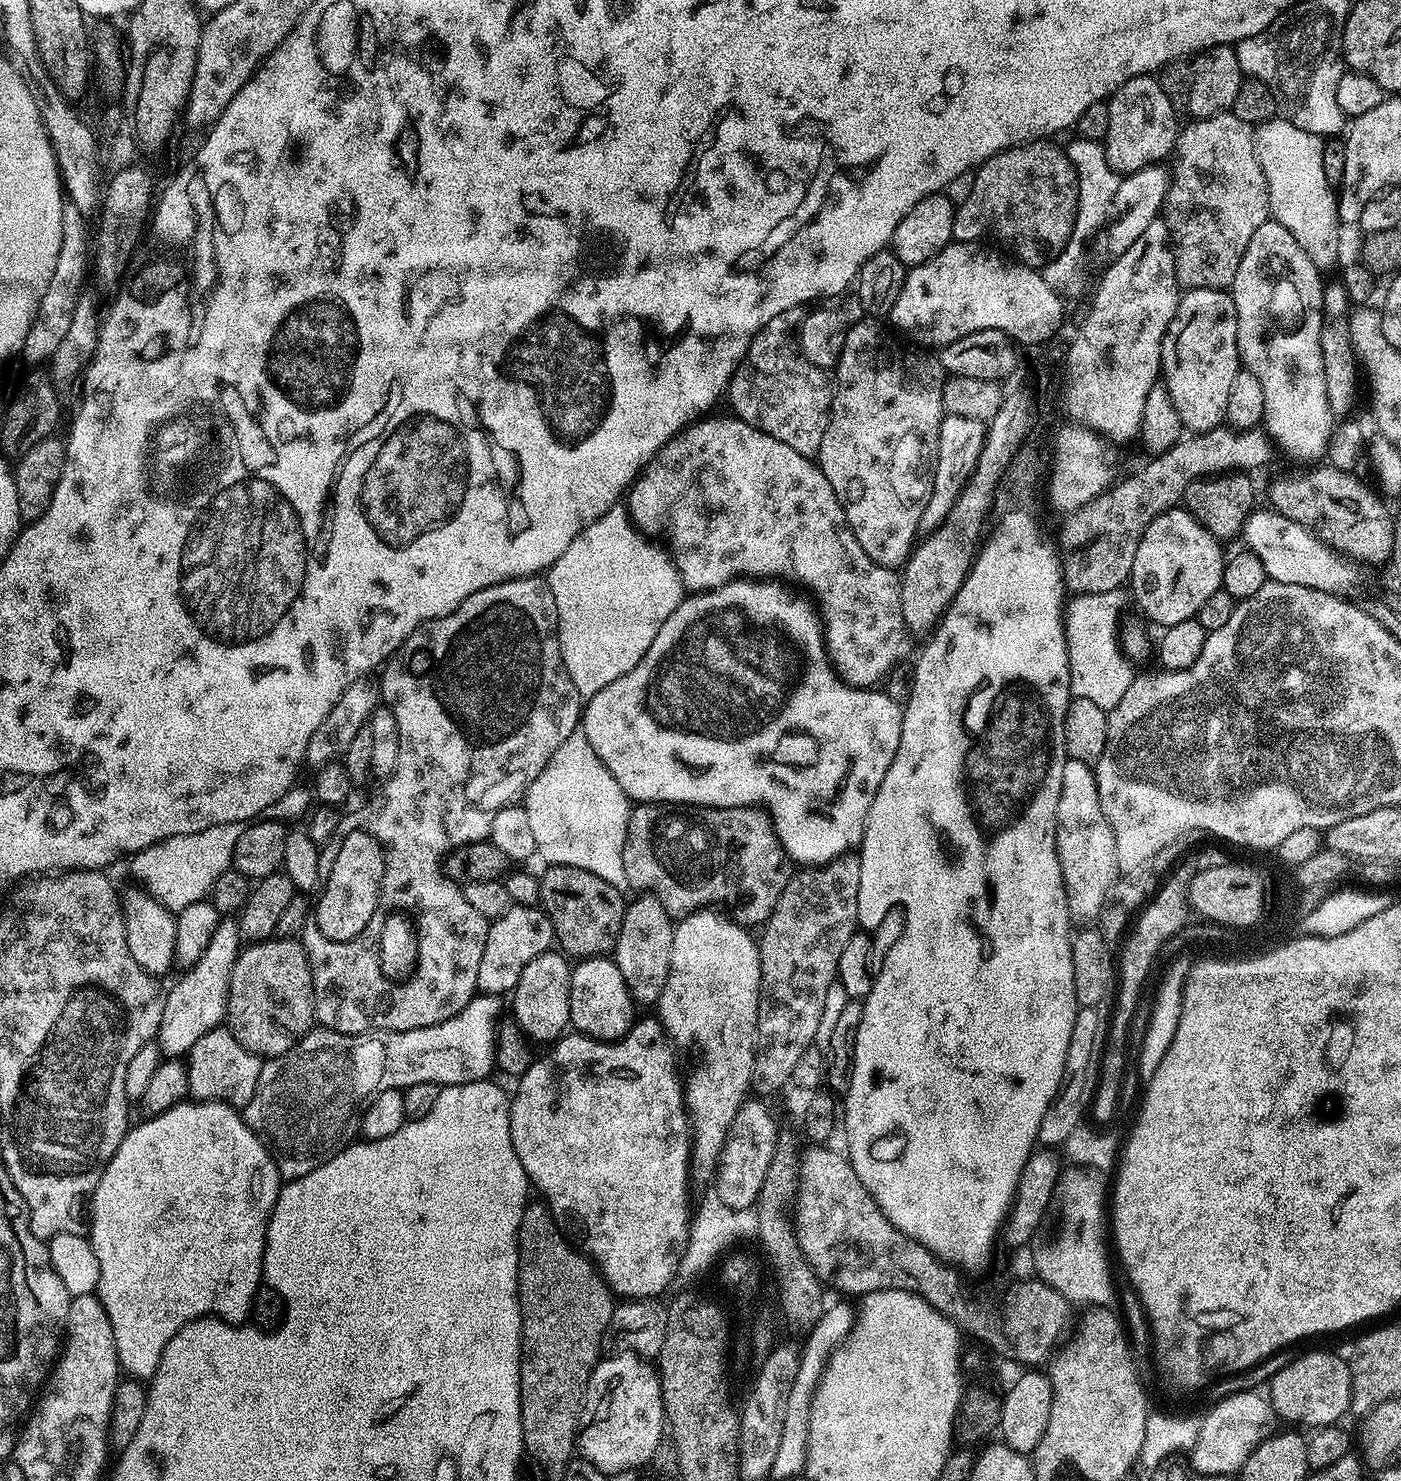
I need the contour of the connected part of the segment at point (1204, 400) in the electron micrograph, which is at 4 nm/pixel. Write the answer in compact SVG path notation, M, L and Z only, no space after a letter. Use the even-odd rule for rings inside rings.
M1189 288L1180 297L1176 317L1164 335L1160 366L1162 383L1189 433L1208 432L1225 423L1230 385L1242 370L1236 335L1238 322L1231 295L1215 288Z

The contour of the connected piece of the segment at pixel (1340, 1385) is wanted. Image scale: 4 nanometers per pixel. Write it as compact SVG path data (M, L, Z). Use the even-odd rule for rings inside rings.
M1304 1352L1297 1360L1284 1364L1272 1376L1272 1381L1266 1387L1266 1395L1272 1401L1272 1409L1281 1421L1289 1420L1289 1425L1305 1424L1308 1430L1324 1428L1327 1424L1343 1421L1343 1416L1349 1415L1351 1406L1351 1370L1349 1361L1332 1352Z

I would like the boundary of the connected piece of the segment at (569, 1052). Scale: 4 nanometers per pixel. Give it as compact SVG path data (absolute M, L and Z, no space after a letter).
M652 1018L652 1020L637 1019L633 1023L632 1029L625 1034L620 1040L605 1042L602 1040L593 1040L592 1037L583 1034L565 1034L551 1045L552 1048L544 1057L533 1059L532 1065L528 1067L525 1072L518 1078L520 1084L516 1088L516 1096L511 1097L510 1107L508 1109L508 1117L510 1118L510 1138L514 1142L514 1154L518 1154L518 1162L522 1162L522 1170L526 1170L528 1175L529 1185L533 1189L536 1188L541 1192L543 1203L546 1205L549 1212L552 1213L552 1219L555 1220L561 1230L565 1233L573 1234L572 1232L584 1232L583 1251L587 1253L593 1264L596 1265L599 1273L604 1278L604 1283L612 1289L617 1297L627 1298L629 1301L647 1301L649 1298L656 1298L660 1291L667 1286L668 1283L673 1283L676 1277L676 1268L679 1266L679 1259L682 1258L683 1251L686 1250L688 1228L690 1221L690 1206L688 1208L688 1188L689 1174L688 1174L688 1157L690 1155L690 1129L688 1126L688 1116L684 1111L684 1096L682 1089L681 1077L676 1077L676 1056L673 1045L670 1043L668 1036L664 1033L664 1028L660 1024L659 1019Z

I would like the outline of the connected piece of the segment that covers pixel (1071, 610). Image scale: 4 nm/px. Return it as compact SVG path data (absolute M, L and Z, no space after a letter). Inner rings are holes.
M1118 588L1102 594L1076 594L1067 601L1062 612L1071 695L1087 698L1094 702L1094 706L1105 710L1122 702L1134 679L1133 665L1122 653L1118 641L1118 627L1122 622L1120 607L1124 604L1124 594Z

